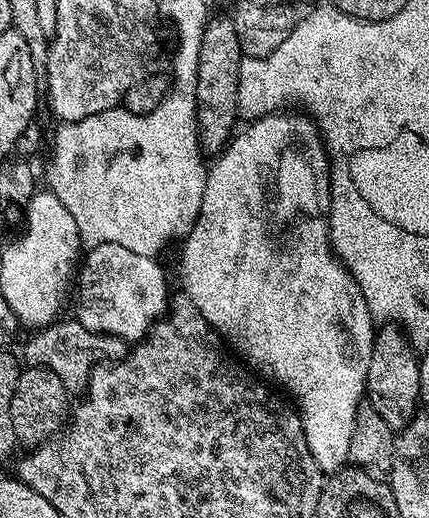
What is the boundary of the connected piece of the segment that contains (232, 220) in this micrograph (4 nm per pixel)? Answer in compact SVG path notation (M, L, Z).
M278 112L266 114L264 118L250 121L248 125L245 131L242 129L234 133L229 145L216 155L214 162L217 163L208 167L207 188L203 188L203 208L191 232L183 239L185 245L181 250L181 282L185 285L182 286L183 292L191 296L191 304L199 308L203 320L207 320L207 324L211 324L242 359L250 358L266 374L264 375L266 379L274 378L279 385L289 389L288 397L295 403L301 416L303 432L307 436L307 448L311 448L311 456L315 456L315 464L319 464L319 468L326 475L332 476L337 471L346 469L349 462L357 409L365 398L367 367L371 364L375 323L367 308L367 300L363 300L363 292L359 284L355 284L349 269L337 259L337 255L333 252L333 245L329 242L329 205L331 204L329 151L325 149L325 140L321 136L321 131L317 129L316 122L305 112Z

